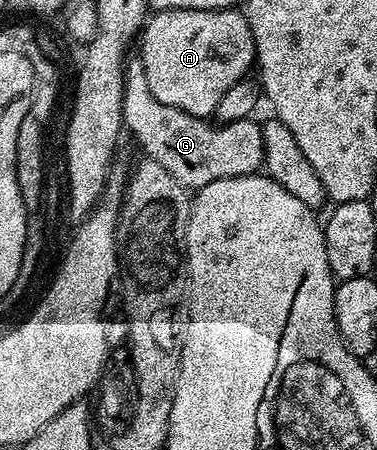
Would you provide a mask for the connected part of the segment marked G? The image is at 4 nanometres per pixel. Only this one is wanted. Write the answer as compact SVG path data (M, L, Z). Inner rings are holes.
M132 57L127 60L124 68L124 100L122 101L122 109L124 110L123 126L140 142L140 147L144 150L143 154L149 159L158 161L158 165L162 165L162 169L166 169L166 173L170 173L170 177L174 177L185 189L198 189L202 185L210 185L210 181L218 181L222 177L238 177L239 175L254 175L263 168L264 165L264 128L259 122L255 123L255 118L239 119L233 123L225 123L217 125L208 119L199 119L190 113L186 113L182 109L174 109L170 105L162 105L162 101L158 101L158 97L154 97L154 93L150 93L150 84L146 81L146 69L142 65L142 61L138 57Z

